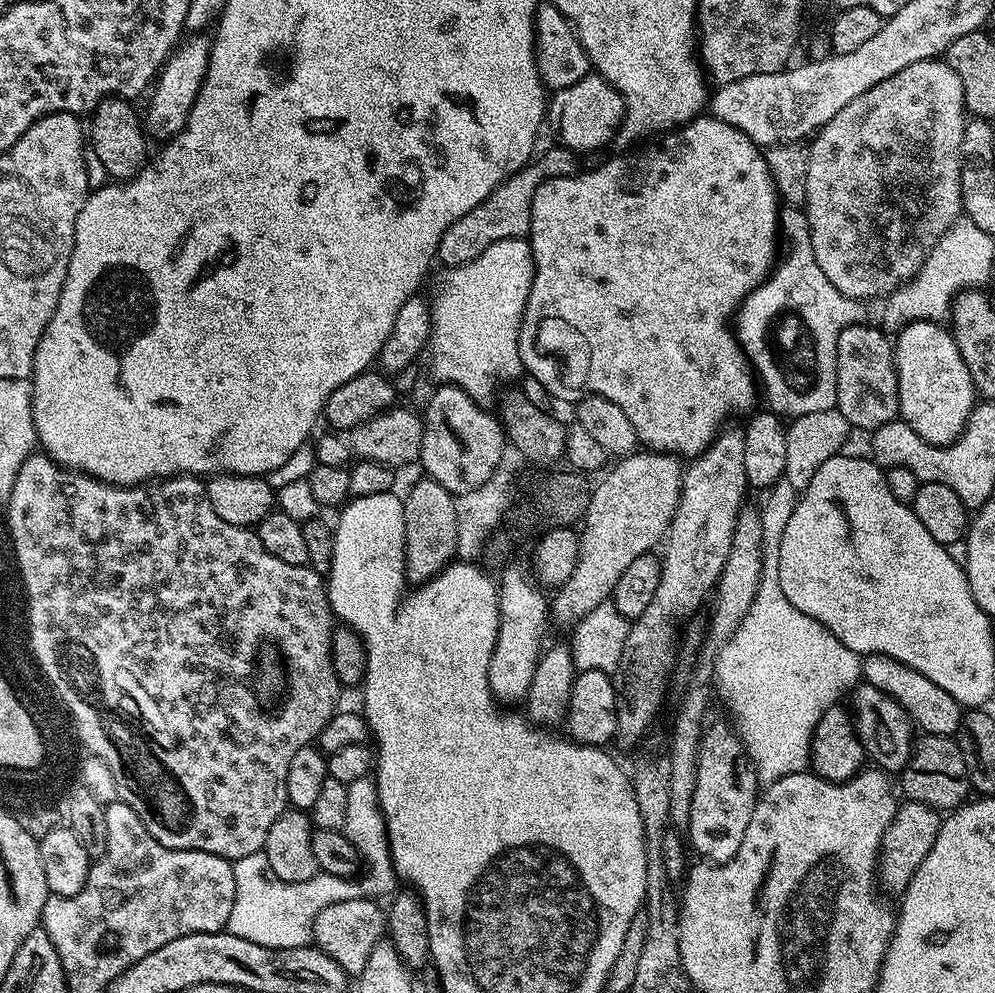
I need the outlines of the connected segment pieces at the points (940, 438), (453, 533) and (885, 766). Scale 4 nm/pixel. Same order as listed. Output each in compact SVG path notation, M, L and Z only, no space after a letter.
M933 320L908 323L895 333L894 351L899 419L905 420L926 442L953 444L968 425L972 409L978 403L978 393L951 331Z
M421 477L403 495L403 524L406 526L404 543L405 577L409 583L427 583L457 555L457 516L455 495L430 477Z
M860 682L851 689L852 704L850 715L856 736L862 742L867 759L879 766L885 773L899 774L908 764L914 743L914 725L904 712L903 706L892 696L865 682Z

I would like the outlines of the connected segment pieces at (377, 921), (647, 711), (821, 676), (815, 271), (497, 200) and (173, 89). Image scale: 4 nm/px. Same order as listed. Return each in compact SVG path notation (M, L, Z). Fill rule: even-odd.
M359 896L342 902L334 902L326 906L312 919L312 940L315 947L321 948L349 977L359 976L366 966L366 958L370 958L370 950L381 943L386 932L386 912L379 908L375 899Z
M725 427L709 444L705 452L691 457L692 464L683 469L680 481L680 501L672 515L672 521L664 532L662 563L658 590L654 590L654 599L637 620L631 621L628 637L624 643L624 653L620 659L618 675L618 691L616 694L616 736L624 744L636 744L644 736L644 731L652 722L660 697L666 694L666 670L671 669L674 659L674 628L673 625L683 621L693 610L705 603L709 594L720 581L722 570L726 566L726 558L732 549L732 531L736 518L741 511L740 498L748 484L746 478L746 462L744 461L744 434L739 427Z
M787 482L780 488L771 488L767 492L771 496L784 496L784 500L769 500L766 496L762 502L772 504L772 508L759 505L758 511L762 522L762 538L764 539L764 574L760 577L760 585L754 594L751 606L748 607L740 625L732 631L732 637L716 651L716 661L712 667L714 688L720 691L724 704L728 707L727 715L734 725L736 735L744 743L748 759L756 769L756 779L767 786L778 778L789 776L795 772L805 771L810 764L812 750L812 734L822 714L833 707L836 692L845 692L861 679L861 653L850 650L822 622L810 618L810 614L802 614L798 606L790 606L790 598L781 592L778 580L778 549L782 531L786 530L786 522L790 522L790 514L798 499L798 491ZM776 528L776 536L768 536Z
M784 206L780 209L780 222L779 222L781 235L787 240L788 248L786 250L786 258L783 258L775 265L771 274L767 279L763 281L754 291L748 295L743 303L740 305L736 314L736 333L737 339L740 341L741 347L746 352L749 363L753 367L753 371L759 380L762 394L764 394L768 400L767 407L775 412L777 415L784 418L793 418L804 414L810 414L810 412L826 411L836 408L837 402L837 344L838 336L845 328L849 328L850 325L861 323L864 317L865 305L856 299L850 298L848 295L842 294L840 290L834 287L834 284L830 282L826 274L823 273L822 268L818 266L817 258L814 257L813 243L810 240L810 230L807 213L798 206Z
M554 144L540 158L535 157L501 182L474 210L468 211L447 228L439 242L437 259L447 267L456 267L472 261L496 241L527 237L532 225L533 198L538 186L550 178L575 175L578 170L576 160L578 158L574 151L561 144Z
M192 34L181 39L173 48L171 56L164 62L154 83L150 88L148 100L148 116L146 112L146 132L149 137L157 136L160 142L167 142L186 126L186 118L198 98L198 90L202 90L202 82L206 78L206 70L210 62L212 49L209 37L204 34Z

